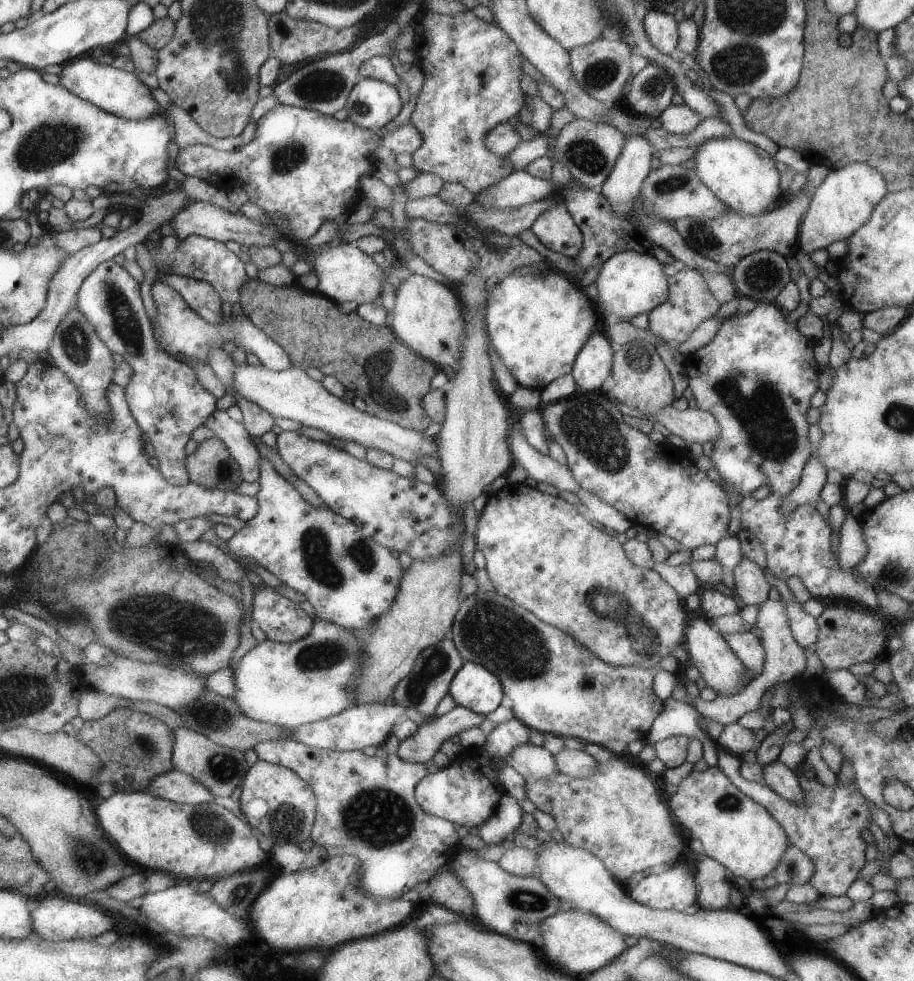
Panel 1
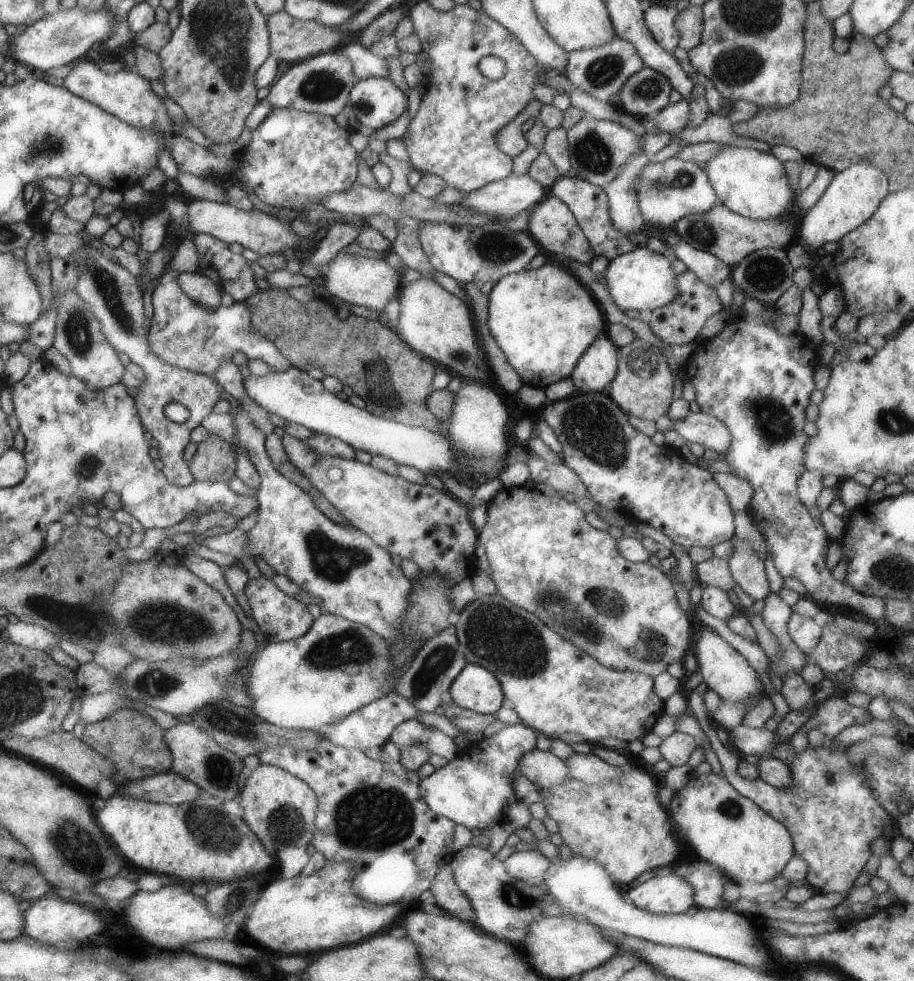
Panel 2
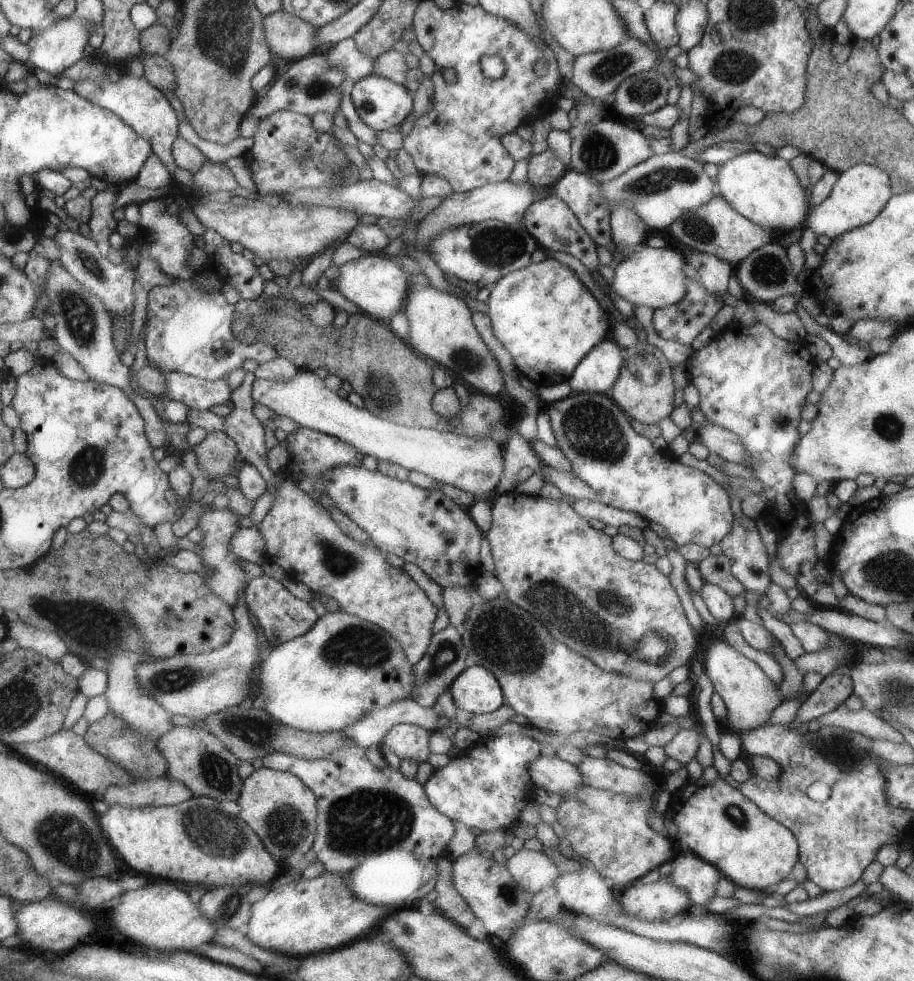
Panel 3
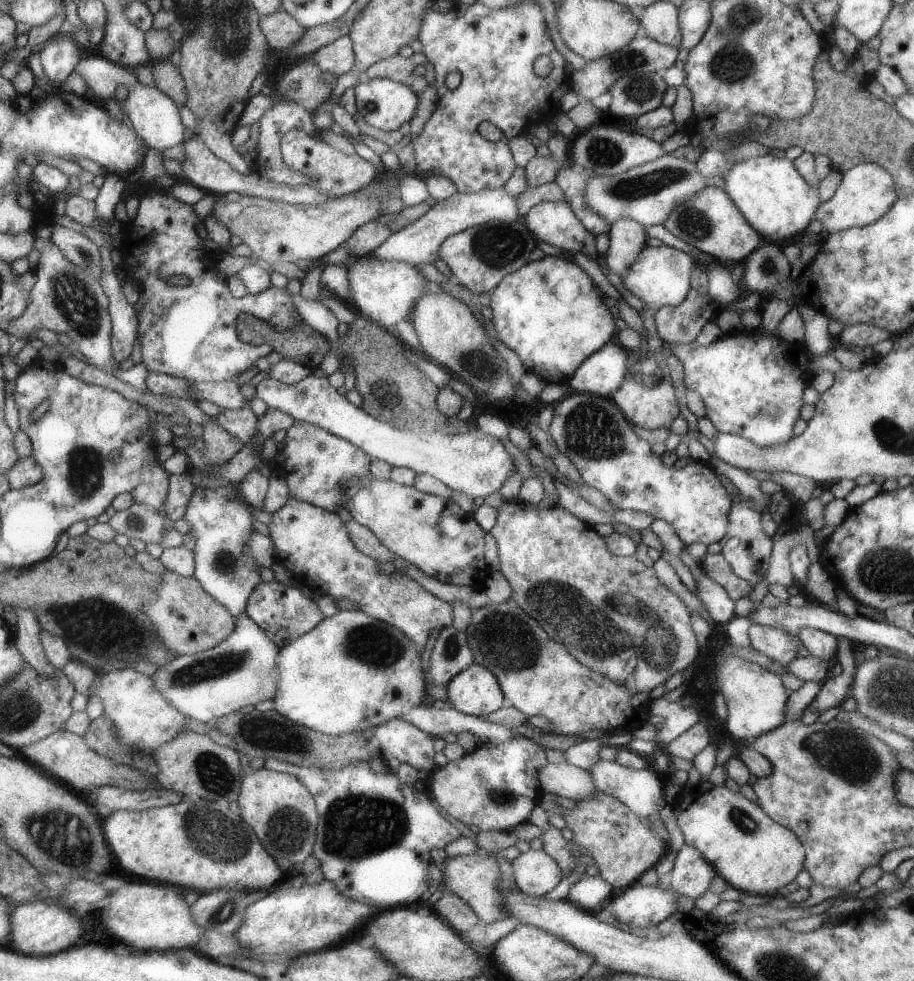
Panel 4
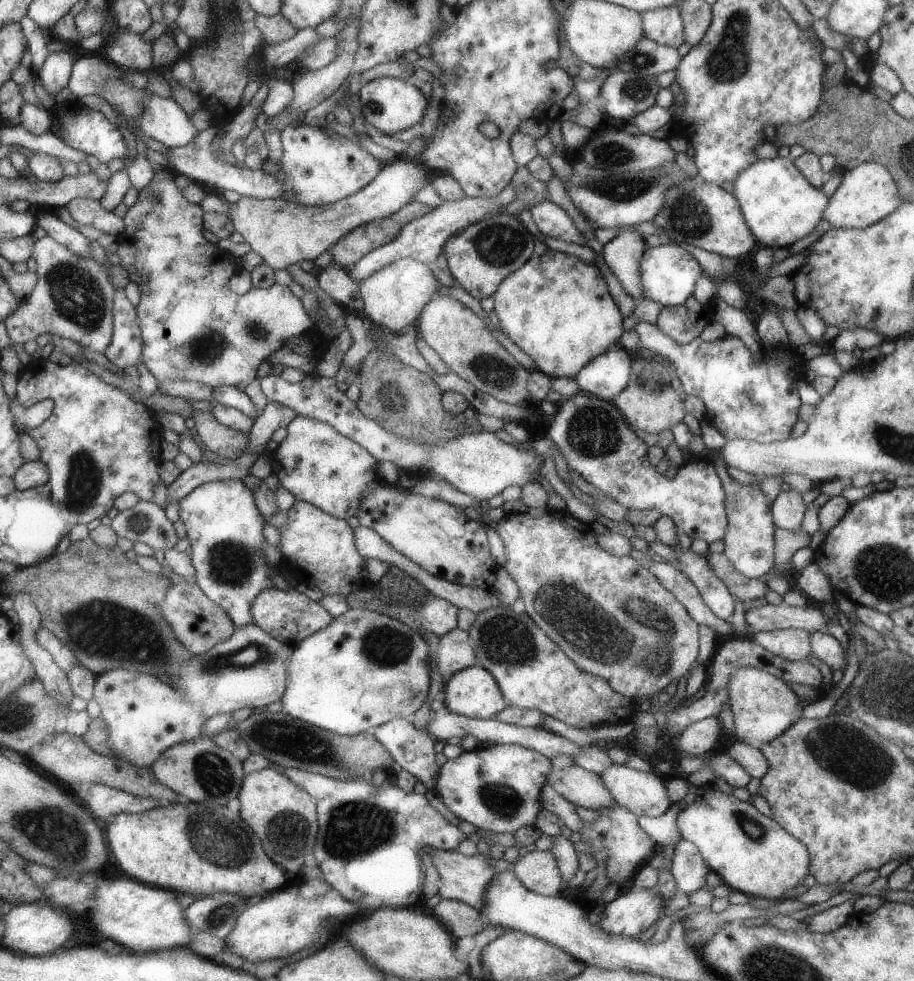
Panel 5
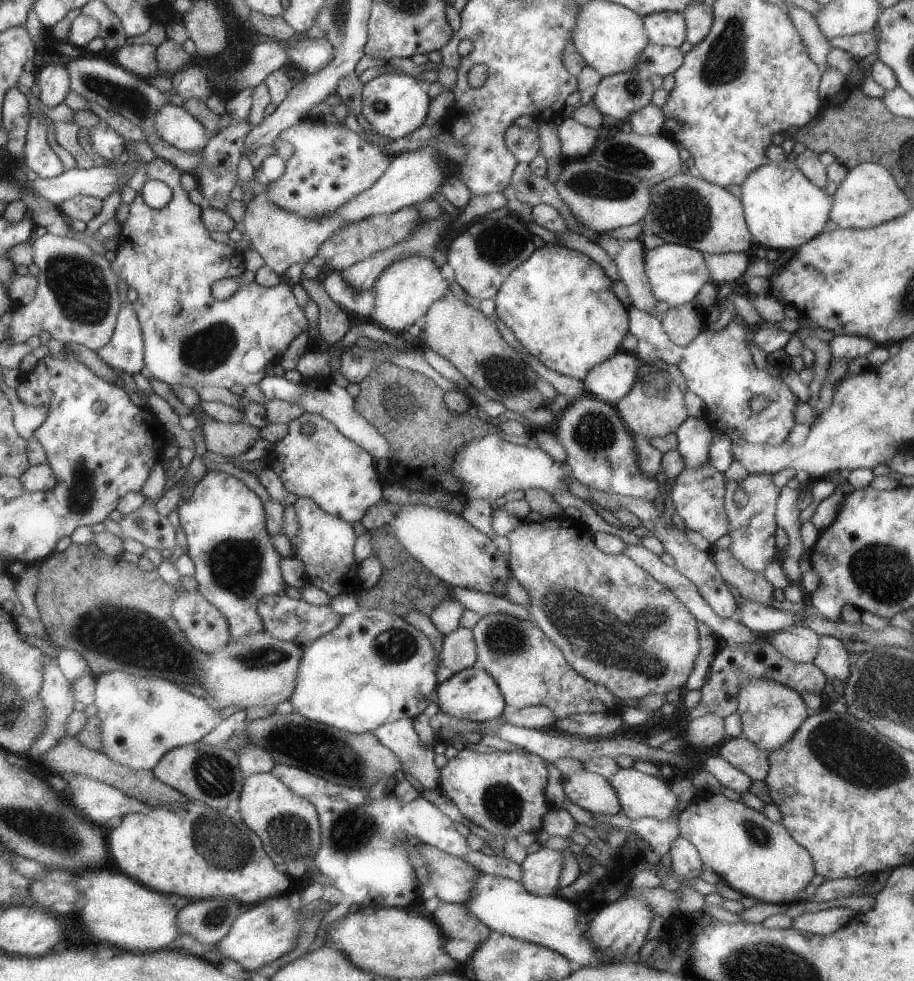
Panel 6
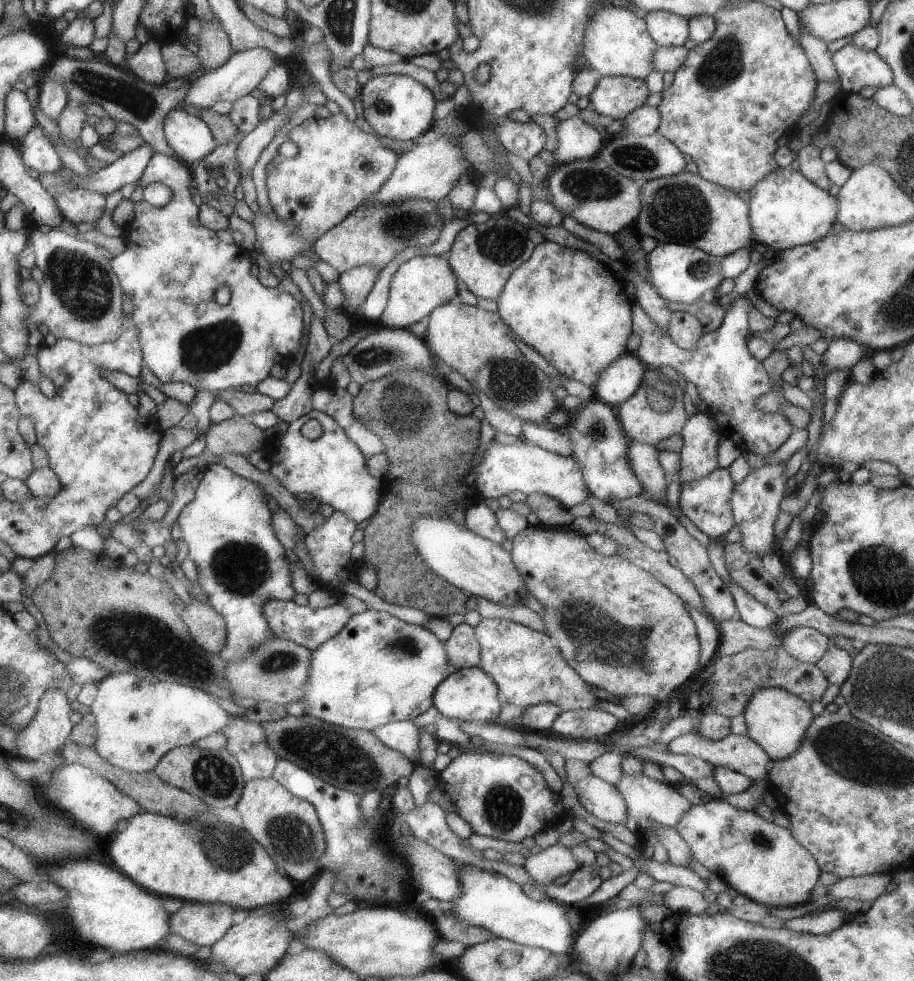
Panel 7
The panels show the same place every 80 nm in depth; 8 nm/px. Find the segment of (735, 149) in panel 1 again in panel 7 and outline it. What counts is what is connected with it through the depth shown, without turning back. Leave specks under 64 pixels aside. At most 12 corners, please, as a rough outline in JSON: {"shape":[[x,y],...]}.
{"shape":[[789,165],[747,193],[763,259],[832,233],[836,198]]}

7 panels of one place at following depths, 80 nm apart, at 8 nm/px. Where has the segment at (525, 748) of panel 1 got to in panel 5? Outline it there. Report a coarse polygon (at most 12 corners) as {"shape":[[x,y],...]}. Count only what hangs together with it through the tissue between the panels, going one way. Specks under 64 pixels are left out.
{"shape":[[576,765],[545,782],[570,804],[595,811],[614,802],[596,773]]}

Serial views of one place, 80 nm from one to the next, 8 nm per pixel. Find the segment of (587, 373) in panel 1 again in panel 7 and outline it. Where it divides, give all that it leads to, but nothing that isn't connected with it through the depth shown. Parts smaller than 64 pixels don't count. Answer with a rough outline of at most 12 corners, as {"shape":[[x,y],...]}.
{"shape":[[627,351],[599,372],[594,397],[616,408],[647,368]]}

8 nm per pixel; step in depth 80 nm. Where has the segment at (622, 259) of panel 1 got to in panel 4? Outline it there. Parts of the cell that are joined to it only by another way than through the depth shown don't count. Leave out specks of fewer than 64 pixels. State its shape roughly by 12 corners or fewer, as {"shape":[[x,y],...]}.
{"shape":[[666,245],[646,246],[621,282],[657,311],[683,302],[696,265]]}

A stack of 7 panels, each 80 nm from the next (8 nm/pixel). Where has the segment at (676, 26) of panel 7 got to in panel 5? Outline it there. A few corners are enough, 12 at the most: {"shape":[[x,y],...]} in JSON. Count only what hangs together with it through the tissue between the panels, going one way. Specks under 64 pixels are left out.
{"shape":[[680,10],[640,14],[643,35],[677,49],[684,43]]}

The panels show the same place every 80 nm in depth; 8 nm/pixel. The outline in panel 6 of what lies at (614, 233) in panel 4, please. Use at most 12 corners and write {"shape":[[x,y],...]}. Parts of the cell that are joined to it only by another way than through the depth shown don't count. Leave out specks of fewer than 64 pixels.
{"shape":[[597,235],[631,305],[653,314],[657,300],[644,274],[639,238]]}

